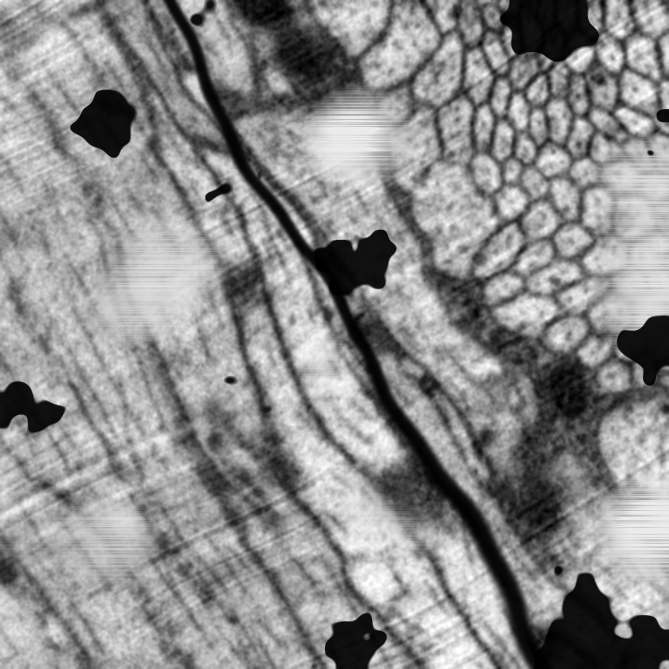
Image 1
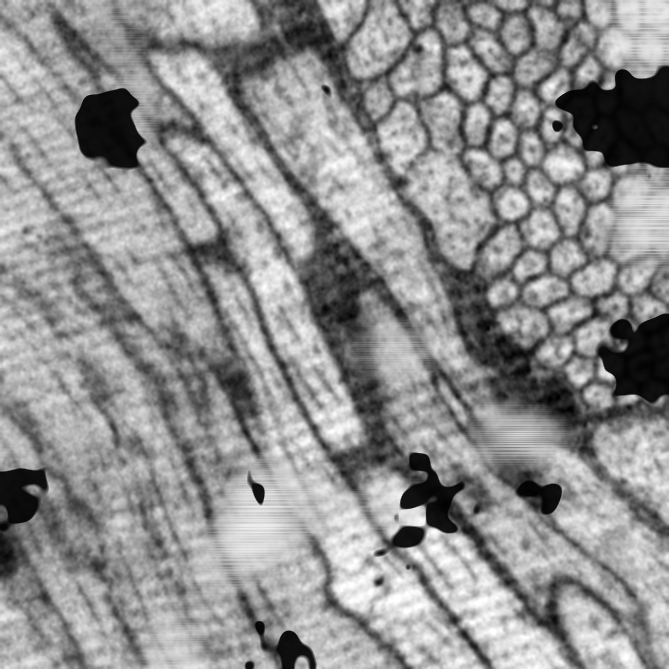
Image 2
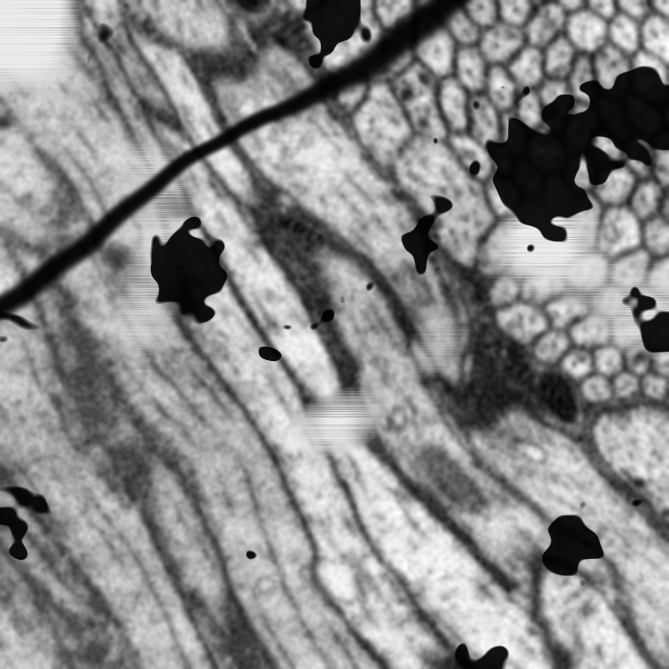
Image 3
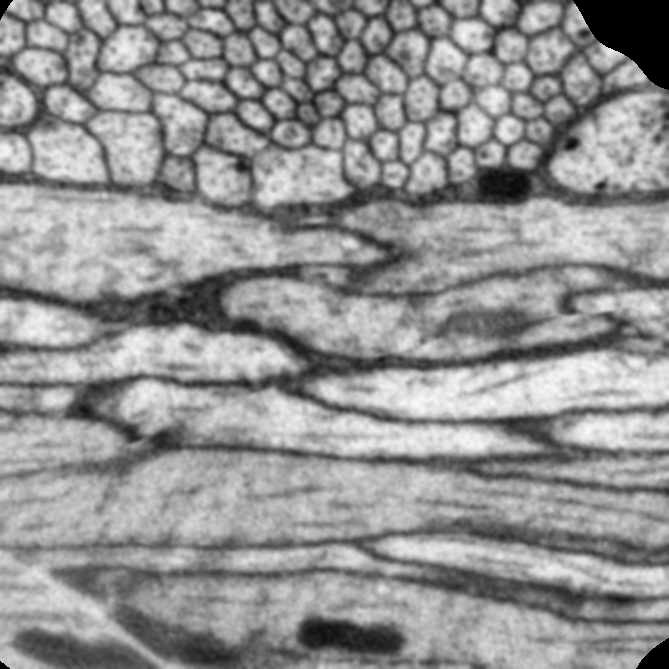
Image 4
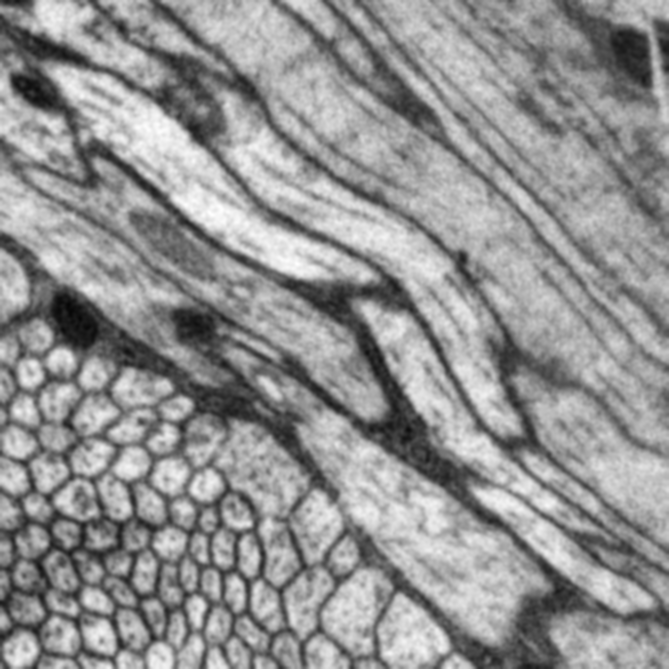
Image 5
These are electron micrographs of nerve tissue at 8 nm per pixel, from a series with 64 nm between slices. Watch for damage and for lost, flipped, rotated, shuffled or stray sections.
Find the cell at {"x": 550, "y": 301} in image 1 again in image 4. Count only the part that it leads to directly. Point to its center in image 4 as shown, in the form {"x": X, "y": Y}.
{"x": 430, "y": 171}

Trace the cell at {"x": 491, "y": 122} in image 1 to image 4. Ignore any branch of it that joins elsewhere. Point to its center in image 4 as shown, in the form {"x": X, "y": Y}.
{"x": 253, "y": 111}

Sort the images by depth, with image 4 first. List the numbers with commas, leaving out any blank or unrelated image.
4, 5, 3, 2, 1

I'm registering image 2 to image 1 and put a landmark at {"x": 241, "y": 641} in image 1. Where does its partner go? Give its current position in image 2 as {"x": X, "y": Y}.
{"x": 222, "y": 667}

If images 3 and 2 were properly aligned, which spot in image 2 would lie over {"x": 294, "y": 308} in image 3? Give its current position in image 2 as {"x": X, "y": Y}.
{"x": 302, "y": 318}

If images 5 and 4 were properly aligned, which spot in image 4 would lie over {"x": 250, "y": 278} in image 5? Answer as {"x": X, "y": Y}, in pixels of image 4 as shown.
{"x": 446, "y": 348}

